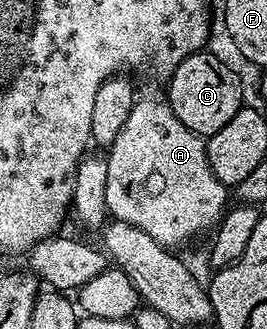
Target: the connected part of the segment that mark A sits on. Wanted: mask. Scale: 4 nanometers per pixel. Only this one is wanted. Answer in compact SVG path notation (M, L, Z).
M138 97L131 108L131 116L127 116L127 124L123 124L123 132L119 132L119 136L116 137L107 152L107 208L110 215L116 221L126 222L143 232L147 232L147 236L151 236L166 248L177 248L175 246L179 245L180 242L185 242L188 238L203 233L204 230L212 231L226 209L225 194L227 194L227 188L217 179L215 172L211 168L209 157L205 151L206 145L206 139L202 135L191 132L191 128L187 128L187 124L183 124L173 115L173 110L170 108L168 101L161 99L160 102L157 98Z

